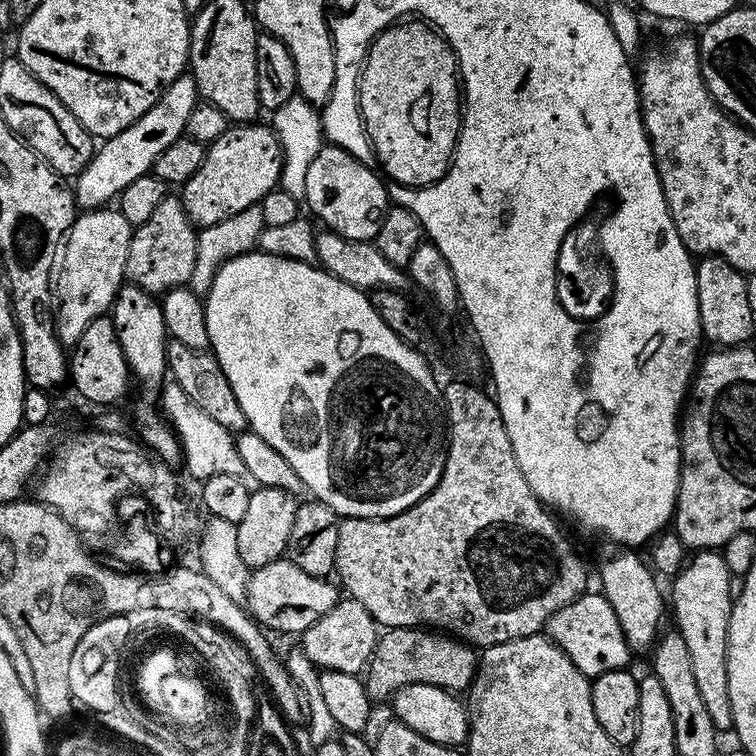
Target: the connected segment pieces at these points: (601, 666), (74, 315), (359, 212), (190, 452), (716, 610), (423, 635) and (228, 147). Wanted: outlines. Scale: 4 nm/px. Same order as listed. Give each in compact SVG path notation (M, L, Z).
M585 594L579 596L574 602L562 606L554 614L550 614L546 625L546 635L559 646L582 670L582 674L589 678L595 678L606 674L610 670L628 668L634 653L628 647L626 634L622 634L622 626L618 623L618 614L614 614L614 606L606 602L602 594Z
M101 206L91 210L84 210L77 215L62 241L62 251L58 256L58 267L54 272L54 323L56 337L61 344L71 346L82 338L82 330L94 322L94 318L105 315L120 295L122 285L125 283L126 254L130 250L130 238L134 226L122 218L119 207Z
M331 146L320 148L318 158L310 162L302 200L307 211L309 208L327 231L336 232L347 240L375 241L378 226L382 226L382 218L390 207L390 192L384 189L385 181L379 176L380 181L368 167L346 149Z
M168 382L163 385L162 412L172 431L176 433L176 439L180 441L182 464L188 467L189 474L196 482L202 482L214 474L230 474L242 481L246 490L255 492L260 487L258 478L254 478L254 474L246 470L246 465L238 455L233 433L228 432L226 426L218 426L218 422L213 422L203 410L198 410L198 406L194 406L194 402L186 398L186 394L177 384Z
M700 550L696 556L687 561L675 577L676 585L670 592L670 608L676 611L675 631L686 638L686 647L690 650L690 662L694 665L694 678L698 682L698 691L702 694L702 702L714 721L718 730L732 728L732 707L730 706L730 682L728 681L728 627L732 613L733 596L730 594L730 578L732 572L726 566L723 555L716 550Z
M392 628L377 639L364 681L368 696L376 702L384 698L391 699L402 686L414 684L434 685L451 692L462 692L471 685L477 663L475 649L461 640L429 629Z
M249 122L243 126L229 126L213 144L205 147L202 166L194 170L194 178L190 178L182 185L179 197L184 204L184 213L197 229L209 228L234 214L242 214L242 210L257 207L261 198L268 192L273 192L279 185L284 155L275 132L267 123L260 123Z

